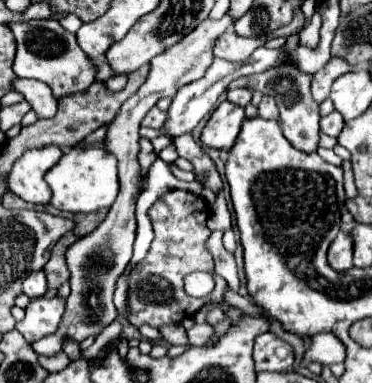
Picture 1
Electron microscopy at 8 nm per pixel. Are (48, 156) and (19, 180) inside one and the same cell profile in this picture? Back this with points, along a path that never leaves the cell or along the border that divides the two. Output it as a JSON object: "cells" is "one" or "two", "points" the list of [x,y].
{"cells":"one","points":[[30,167]]}

